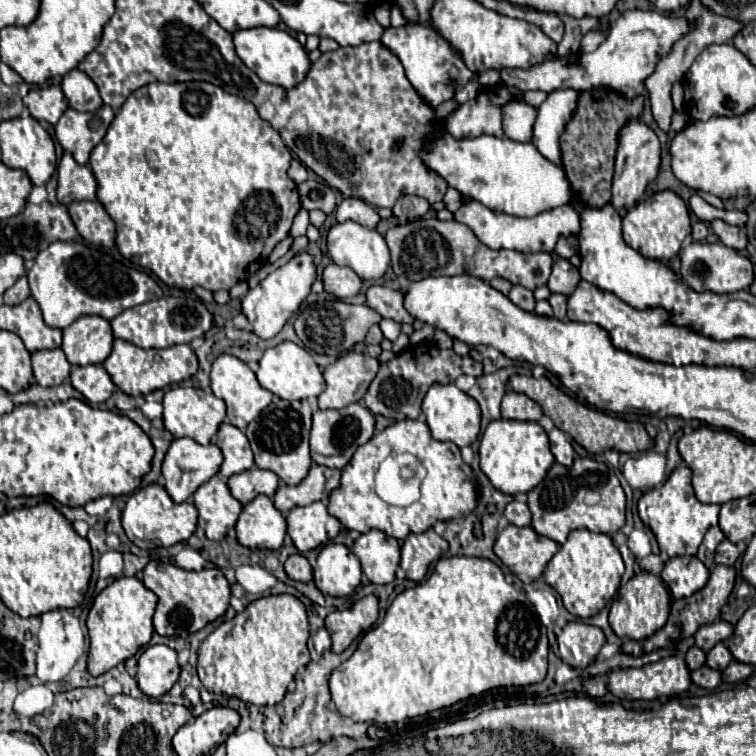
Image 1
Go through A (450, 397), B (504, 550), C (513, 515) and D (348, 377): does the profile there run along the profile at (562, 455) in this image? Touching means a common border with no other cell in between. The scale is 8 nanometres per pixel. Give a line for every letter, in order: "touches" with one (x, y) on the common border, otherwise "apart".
A: apart
B: apart
C: apart
D: apart

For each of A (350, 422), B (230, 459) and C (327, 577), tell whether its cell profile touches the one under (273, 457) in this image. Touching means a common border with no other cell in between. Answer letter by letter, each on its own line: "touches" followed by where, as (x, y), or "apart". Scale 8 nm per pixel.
A: touches (309, 437)
B: touches (249, 446)
C: apart

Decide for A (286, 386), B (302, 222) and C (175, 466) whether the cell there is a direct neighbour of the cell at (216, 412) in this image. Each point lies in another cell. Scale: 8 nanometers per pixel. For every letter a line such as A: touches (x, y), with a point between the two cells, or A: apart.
A: apart
B: apart
C: touches (194, 440)

